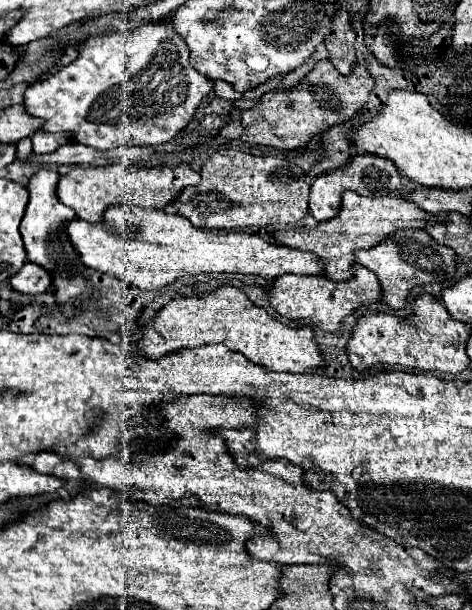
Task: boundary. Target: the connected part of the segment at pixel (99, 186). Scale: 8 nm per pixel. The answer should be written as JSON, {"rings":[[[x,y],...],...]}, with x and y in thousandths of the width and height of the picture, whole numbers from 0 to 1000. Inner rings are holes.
{"rings":[[[394,267],[373,274],[331,270],[331,274],[258,274],[258,270],[225,270],[225,274],[157,274],[148,284],[127,290],[123,300],[123,326],[161,346],[165,359],[178,362],[212,362],[225,336],[292,336],[292,339],[326,339],[339,343],[360,333],[377,316],[398,303],[419,303],[424,287]]]}

